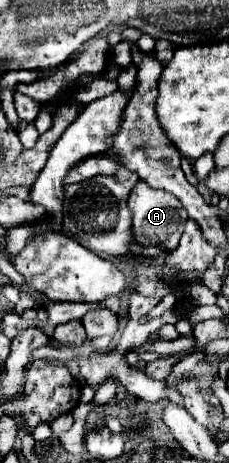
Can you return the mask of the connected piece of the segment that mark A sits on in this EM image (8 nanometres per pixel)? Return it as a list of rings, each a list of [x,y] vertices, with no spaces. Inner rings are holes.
[[[139,181],[129,197],[127,207],[131,211],[131,221],[133,221],[131,233],[133,233],[135,241],[139,241],[141,245],[151,245],[155,249],[163,249],[165,253],[171,253],[177,247],[183,227],[185,227],[185,221],[189,217],[175,195],[169,195],[167,191],[161,191],[161,189],[153,189],[147,183]]]

